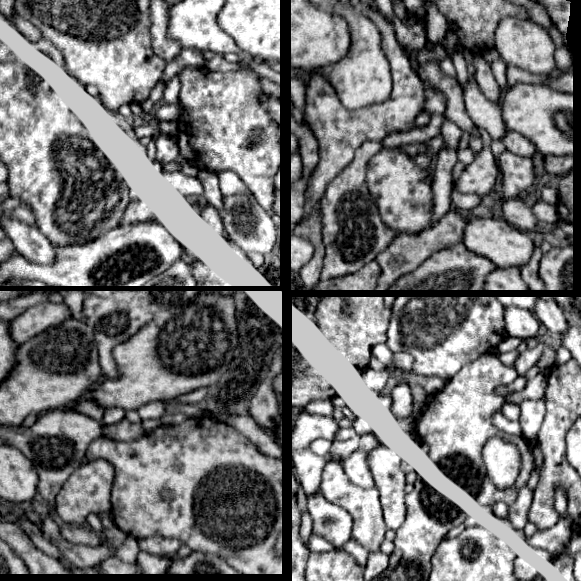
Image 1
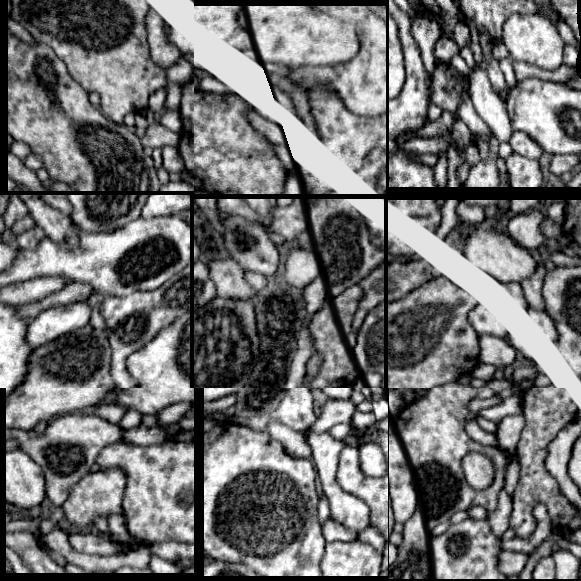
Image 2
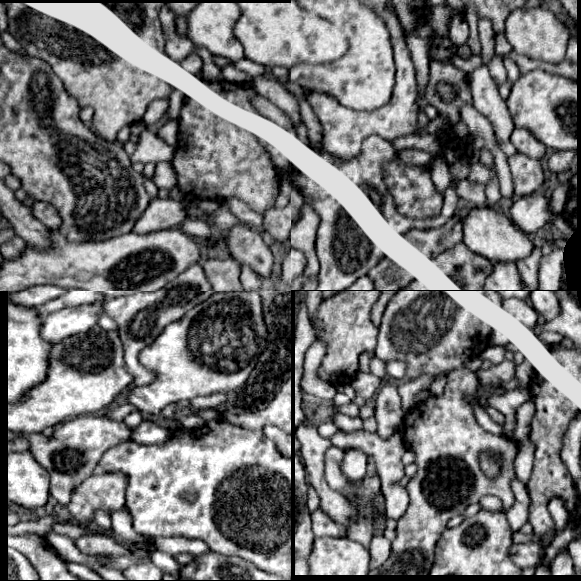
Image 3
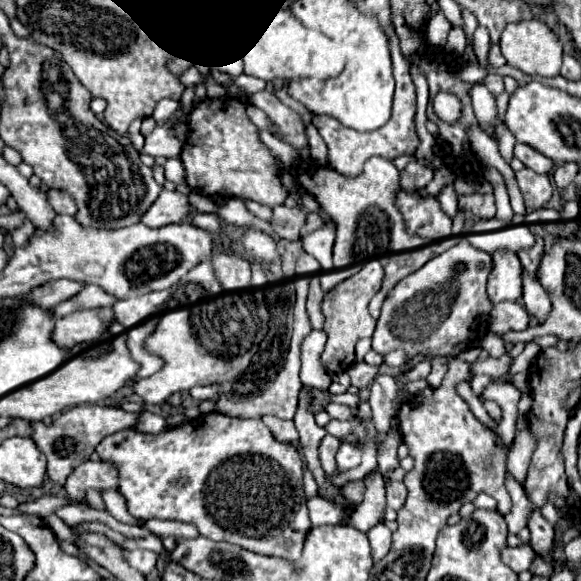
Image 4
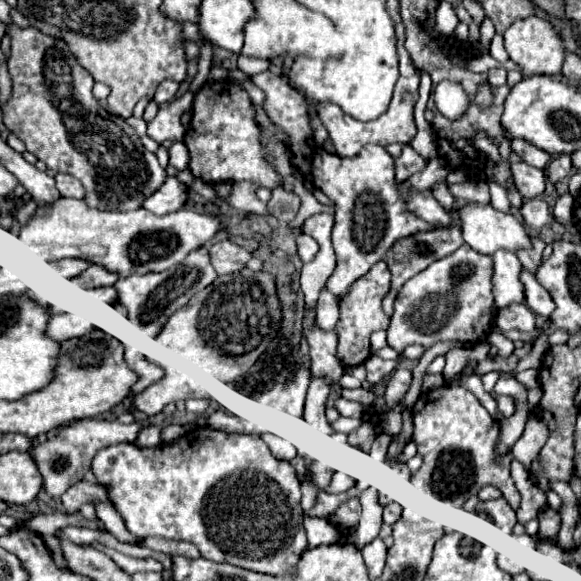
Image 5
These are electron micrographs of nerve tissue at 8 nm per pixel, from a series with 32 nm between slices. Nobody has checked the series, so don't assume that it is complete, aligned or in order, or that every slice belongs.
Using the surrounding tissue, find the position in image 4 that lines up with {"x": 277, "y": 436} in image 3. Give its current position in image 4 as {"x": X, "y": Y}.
{"x": 272, "y": 423}

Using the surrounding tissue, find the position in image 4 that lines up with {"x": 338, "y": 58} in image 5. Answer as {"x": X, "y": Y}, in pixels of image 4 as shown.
{"x": 335, "y": 73}

